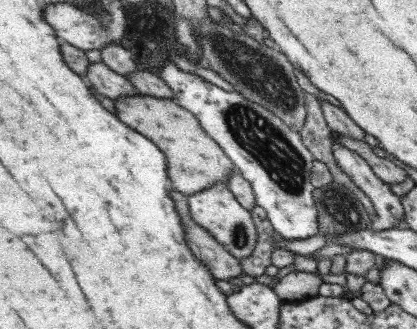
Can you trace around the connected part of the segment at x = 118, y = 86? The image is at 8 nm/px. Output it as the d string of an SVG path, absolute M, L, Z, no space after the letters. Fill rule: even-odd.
M101 62L90 63L84 74L85 79L88 79L87 81L98 95L108 97L112 101L118 99L118 97L130 97L130 95L140 94L128 78L108 69Z

